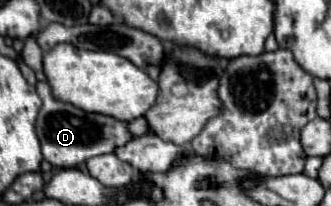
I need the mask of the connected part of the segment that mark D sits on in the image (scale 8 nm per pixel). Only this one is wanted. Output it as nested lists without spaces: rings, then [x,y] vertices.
[[[37,83],[37,93],[43,101],[37,117],[37,137],[41,141],[45,161],[49,161],[53,167],[77,167],[89,157],[115,153],[119,147],[125,147],[125,143],[133,139],[127,121],[119,121],[99,113],[87,113],[69,103],[63,103],[53,97],[49,83]]]

